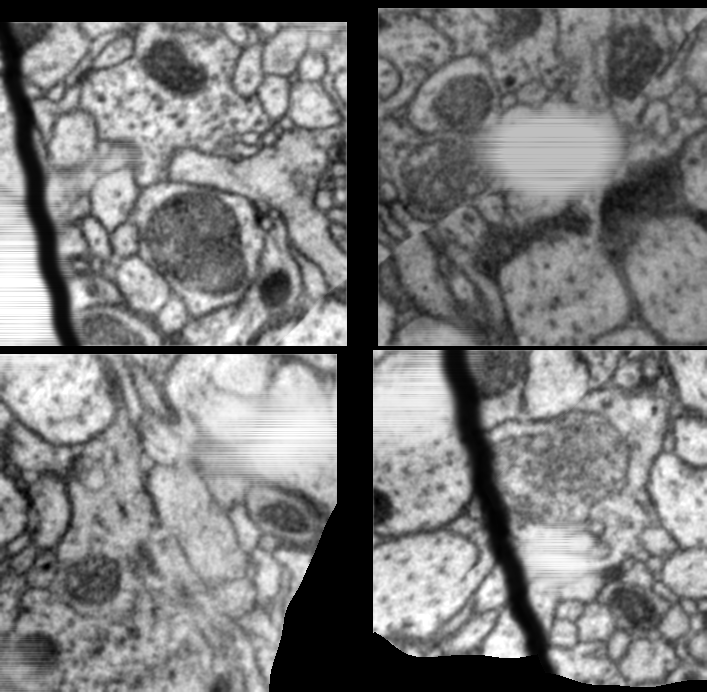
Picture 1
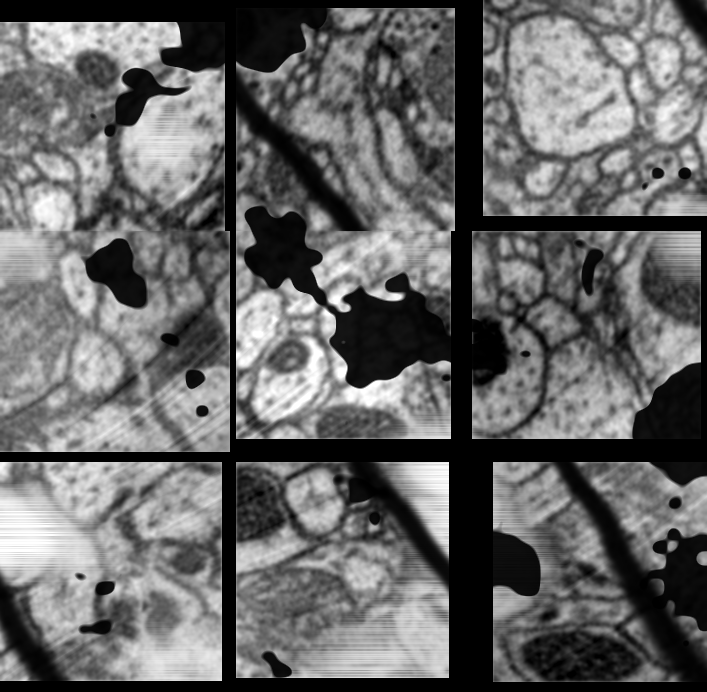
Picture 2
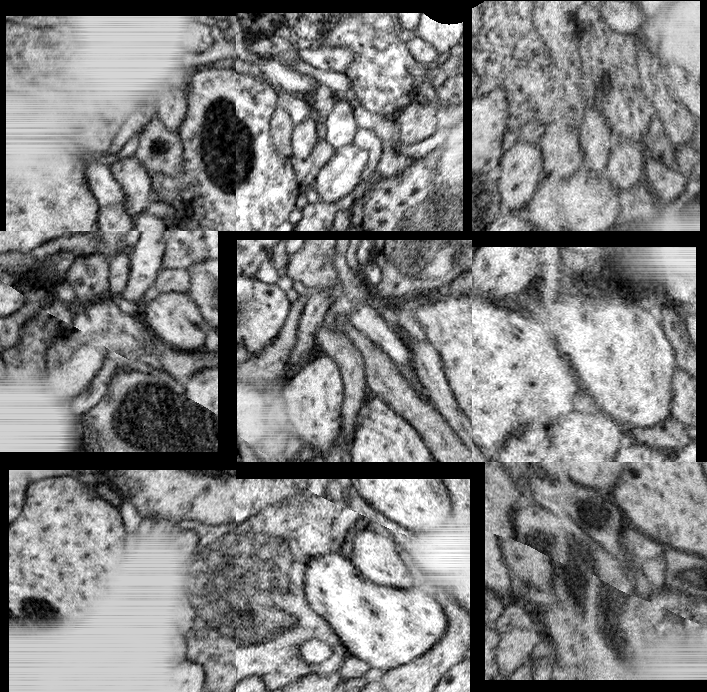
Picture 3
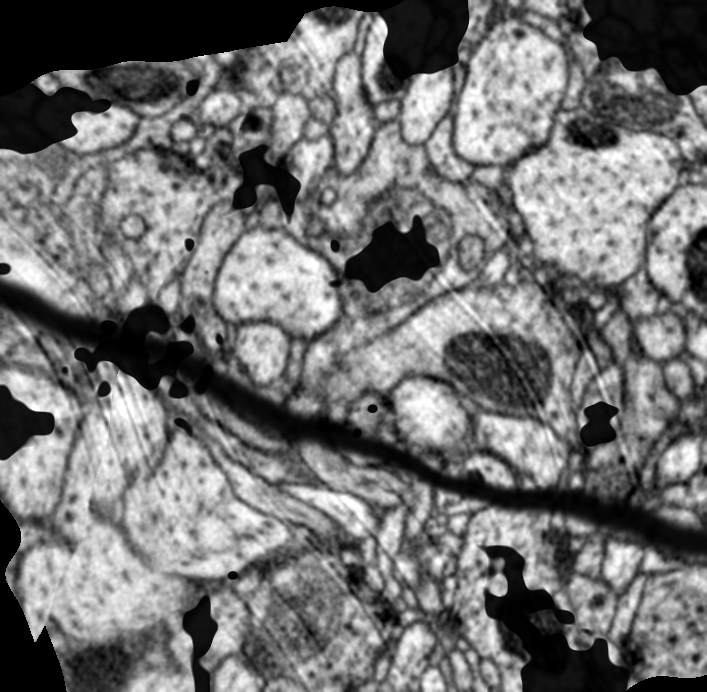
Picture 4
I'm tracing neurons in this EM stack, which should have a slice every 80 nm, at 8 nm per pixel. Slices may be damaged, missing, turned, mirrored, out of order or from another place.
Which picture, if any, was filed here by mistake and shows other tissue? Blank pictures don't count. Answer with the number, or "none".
none

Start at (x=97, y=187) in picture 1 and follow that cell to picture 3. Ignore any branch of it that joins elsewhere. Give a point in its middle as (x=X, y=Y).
(x=146, y=255)

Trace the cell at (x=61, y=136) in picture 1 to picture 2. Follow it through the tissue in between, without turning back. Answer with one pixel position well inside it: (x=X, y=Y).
(x=663, y=58)

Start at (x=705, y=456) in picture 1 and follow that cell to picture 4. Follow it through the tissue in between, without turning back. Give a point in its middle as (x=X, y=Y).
(x=266, y=354)

